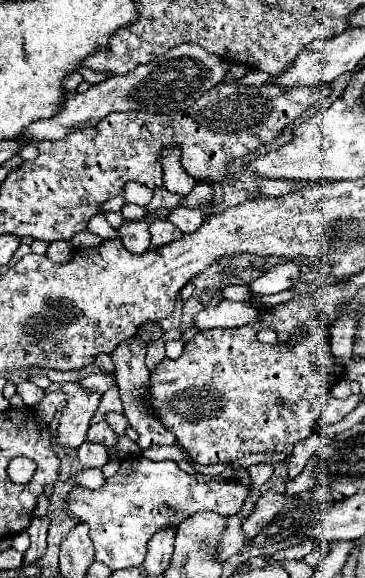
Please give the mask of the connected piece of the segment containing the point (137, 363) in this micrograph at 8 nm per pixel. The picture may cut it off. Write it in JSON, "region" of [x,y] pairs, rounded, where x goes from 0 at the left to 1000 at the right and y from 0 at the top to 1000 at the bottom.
{"region":[[[378,581],[351,585],[345,592],[323,595],[318,606],[301,616],[307,616],[307,626],[318,633],[318,661],[323,661],[329,689],[334,689],[334,699],[340,699],[340,716],[345,716],[356,737],[384,751],[378,772],[389,779],[400,779],[400,775],[416,775],[416,772],[433,772],[433,768],[455,768],[455,772],[482,768],[482,754],[466,744],[455,744],[444,737],[444,730],[433,723],[422,723],[416,709],[405,709],[405,702],[395,699],[395,689],[405,682],[405,654],[411,654],[411,644],[405,644],[405,637],[395,630],[400,592],[389,585],[378,585]]]}

